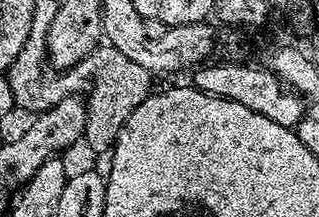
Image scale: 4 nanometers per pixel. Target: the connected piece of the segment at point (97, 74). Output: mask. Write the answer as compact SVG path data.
M109 45L99 46L84 60L68 70L51 72L50 77L53 81L66 81L71 87L78 88L79 85L82 89L86 88L88 81L92 80L94 89L86 101L83 138L85 144L88 143L96 153L109 152L113 148L124 123L133 116L135 110L141 108L144 99L152 91L152 86L150 86L152 74Z

